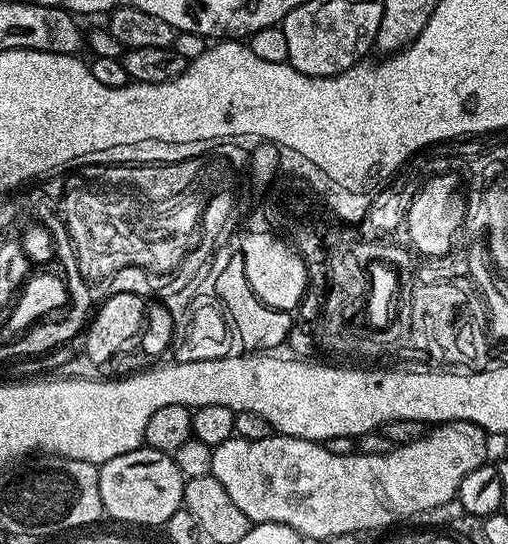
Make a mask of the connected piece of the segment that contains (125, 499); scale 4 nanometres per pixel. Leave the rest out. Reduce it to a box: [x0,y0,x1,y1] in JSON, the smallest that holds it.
[99,446,185,526]

